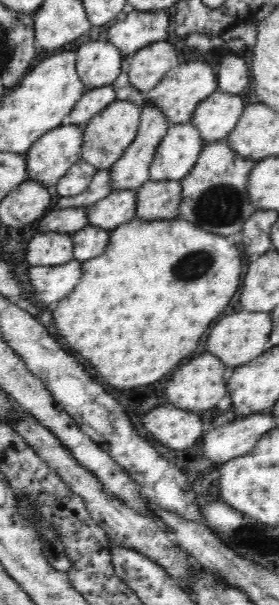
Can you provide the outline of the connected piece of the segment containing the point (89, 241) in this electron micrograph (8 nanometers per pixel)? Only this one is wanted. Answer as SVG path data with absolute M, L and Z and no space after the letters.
M88 224L72 234L72 238L74 259L83 263L104 253L109 244L110 231Z

